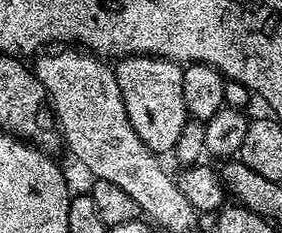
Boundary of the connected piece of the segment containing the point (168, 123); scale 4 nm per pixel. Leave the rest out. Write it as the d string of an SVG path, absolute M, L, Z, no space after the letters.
M123 56L113 65L116 82L128 112L132 130L155 154L173 153L188 117L184 106L183 65L163 56Z

